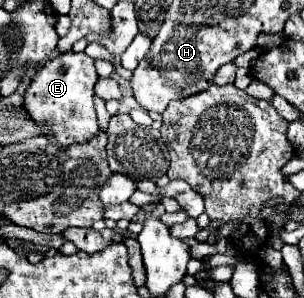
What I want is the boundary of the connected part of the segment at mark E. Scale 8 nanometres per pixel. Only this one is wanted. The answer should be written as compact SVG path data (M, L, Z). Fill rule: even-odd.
M64 53L50 61L46 61L44 67L38 69L34 75L34 81L26 89L24 95L24 107L26 111L42 123L48 123L52 129L50 141L68 147L70 143L82 143L96 135L98 121L94 111L94 85L98 81L98 73L94 67L94 59L86 53Z

